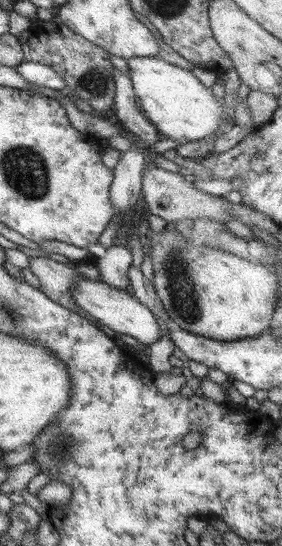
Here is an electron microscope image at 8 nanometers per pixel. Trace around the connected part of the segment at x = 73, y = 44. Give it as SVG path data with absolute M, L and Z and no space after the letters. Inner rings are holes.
M35 22L31 28L19 34L18 41L22 46L25 60L53 67L53 70L65 79L65 86L75 90L75 94L88 102L97 113L113 106L114 66L109 61L109 53L103 47L79 36L65 24L59 24L59 30L51 32L51 30L47 30L47 22L45 22L45 26L42 22Z

